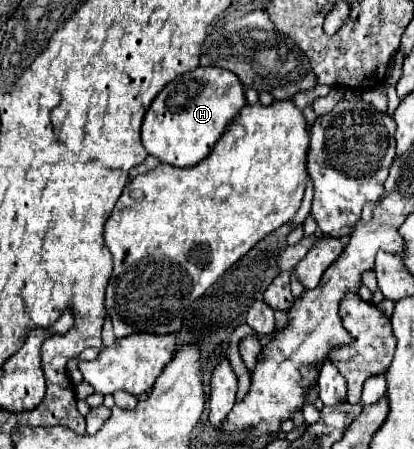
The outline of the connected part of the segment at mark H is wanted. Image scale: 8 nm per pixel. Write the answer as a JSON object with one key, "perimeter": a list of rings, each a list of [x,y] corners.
{"perimeter":[[[197,67],[187,71],[177,77],[177,81],[165,85],[147,109],[141,127],[143,147],[161,163],[169,163],[173,167],[195,167],[211,153],[215,143],[223,137],[225,127],[245,105],[245,87],[241,87],[235,73],[221,71],[217,67]]]}

